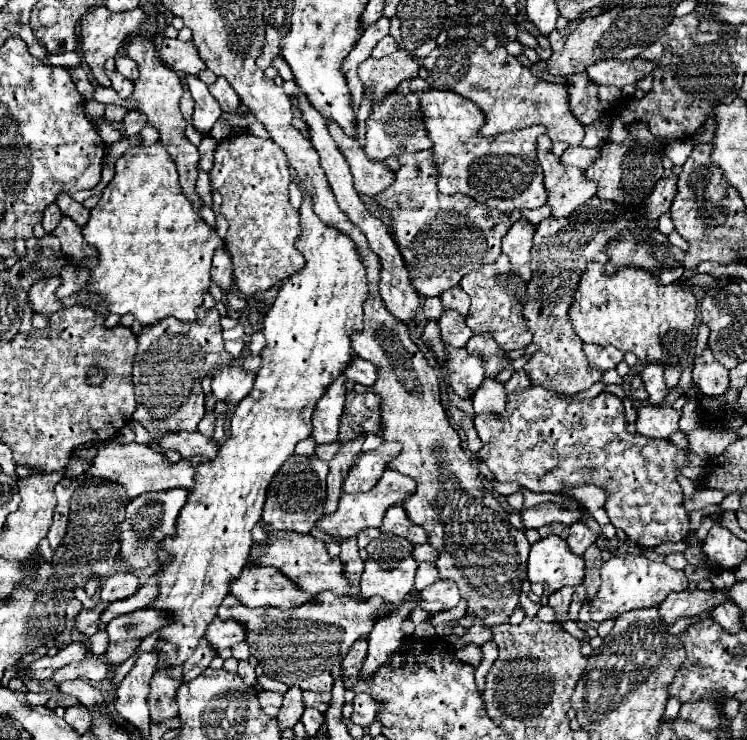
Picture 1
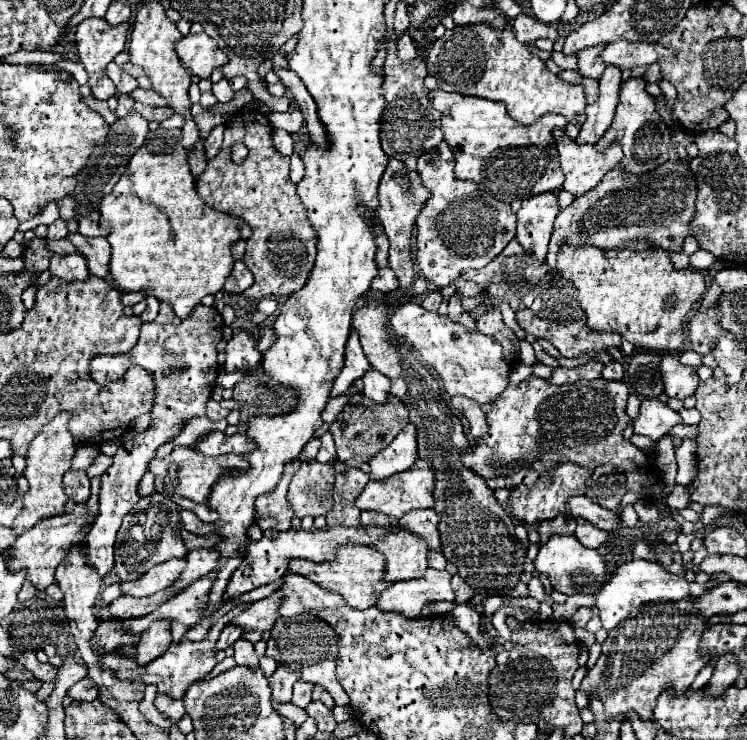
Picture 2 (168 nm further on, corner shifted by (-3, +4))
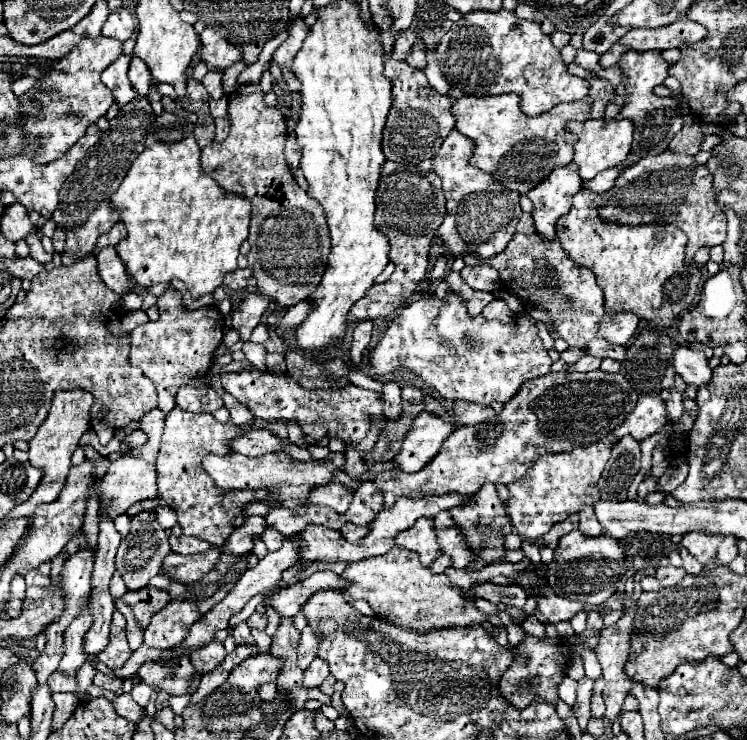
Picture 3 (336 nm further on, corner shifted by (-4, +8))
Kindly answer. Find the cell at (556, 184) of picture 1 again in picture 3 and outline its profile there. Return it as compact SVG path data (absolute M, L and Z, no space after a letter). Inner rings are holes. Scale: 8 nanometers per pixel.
M586 120L578 124L578 142L574 144L574 164L578 166L578 176L582 180L590 180L596 174L622 164L630 154L632 144L632 122L630 120L612 120L604 124L604 120Z

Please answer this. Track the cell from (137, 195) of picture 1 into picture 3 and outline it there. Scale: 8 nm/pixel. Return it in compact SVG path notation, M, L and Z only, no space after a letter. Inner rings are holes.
M168 112L156 118L154 130L144 142L144 150L132 162L132 168L112 196L112 208L120 214L120 220L128 230L128 236L118 242L116 252L124 262L132 282L148 288L158 282L170 282L176 278L184 282L190 296L198 300L200 296L222 286L222 278L226 272L238 268L238 250L240 244L248 238L250 204L242 196L222 192L222 188L202 172L200 148L192 134L194 128L188 128L184 124L186 122L182 118Z

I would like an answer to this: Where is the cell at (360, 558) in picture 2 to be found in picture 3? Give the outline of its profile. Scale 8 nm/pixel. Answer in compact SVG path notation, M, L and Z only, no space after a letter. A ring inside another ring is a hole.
M394 546L382 556L350 562L342 572L342 578L346 580L346 594L366 600L380 618L400 624L402 628L424 632L428 628L468 626L488 620L488 616L482 614L472 602L464 600L464 592L452 586L446 574L434 574L430 568L424 568L416 552L400 546Z

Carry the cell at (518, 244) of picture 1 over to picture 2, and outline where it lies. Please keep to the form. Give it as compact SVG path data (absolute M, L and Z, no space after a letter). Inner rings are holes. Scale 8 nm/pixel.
M543 192L543 196L531 196L531 200L523 200L521 210L517 212L515 238L537 260L545 260L553 222L559 212L559 192Z

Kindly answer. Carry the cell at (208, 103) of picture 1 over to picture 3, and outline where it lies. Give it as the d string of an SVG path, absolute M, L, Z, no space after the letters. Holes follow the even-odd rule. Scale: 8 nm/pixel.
M210 70L206 76L204 76L204 80L202 80L202 84L204 84L204 88L206 88L206 92L210 94L210 98L212 100L218 100L218 98L222 98L222 72L218 72L218 70Z

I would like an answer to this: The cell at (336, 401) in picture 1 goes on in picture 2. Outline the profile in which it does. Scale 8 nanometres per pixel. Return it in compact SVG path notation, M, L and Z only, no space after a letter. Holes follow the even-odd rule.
M353 330L349 334L347 340L347 348L345 348L345 366L339 372L339 376L333 382L333 390L331 396L339 396L341 392L345 392L357 378L361 378L365 372L369 370L369 360L361 348L359 342L359 334Z

